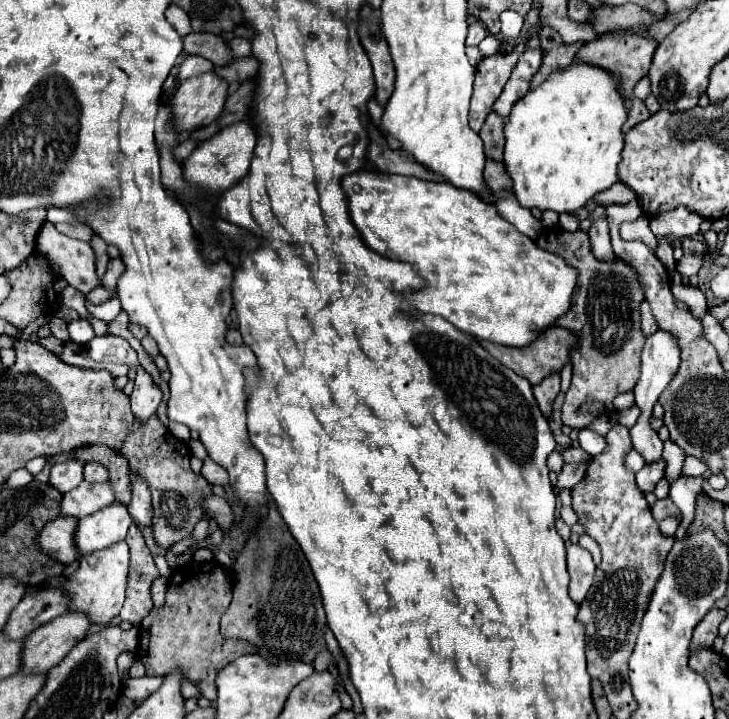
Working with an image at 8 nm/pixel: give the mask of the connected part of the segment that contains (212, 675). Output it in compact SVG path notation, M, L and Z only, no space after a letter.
M217 561L209 563L185 563L177 567L169 577L167 599L163 607L155 607L139 627L137 657L145 665L147 675L163 677L171 669L183 669L185 679L199 685L203 697L215 703L217 697L217 673L231 661L245 653L255 653L257 647L241 639L223 639L219 631L219 619L231 603L235 587L233 571L225 569Z

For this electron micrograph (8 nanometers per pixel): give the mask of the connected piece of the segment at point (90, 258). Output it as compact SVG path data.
M45 223L43 229L39 231L37 237L37 251L41 255L45 255L45 259L49 261L53 273L61 275L71 287L75 287L81 293L89 293L91 289L95 289L99 285L97 281L97 273L95 273L95 251L89 243L85 241L77 241L77 239L69 239L65 235L61 235L53 223Z

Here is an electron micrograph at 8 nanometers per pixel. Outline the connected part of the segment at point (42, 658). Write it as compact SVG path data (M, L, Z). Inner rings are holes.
M65 613L45 623L43 627L29 633L25 639L23 667L25 673L49 671L57 665L71 649L77 645L91 629L89 617L85 613Z

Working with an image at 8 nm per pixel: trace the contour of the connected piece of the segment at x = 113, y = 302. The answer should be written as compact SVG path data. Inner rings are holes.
M111 297L109 301L105 301L105 303L101 303L101 305L95 305L93 315L95 315L97 319L109 323L109 321L113 321L113 319L119 315L119 311L121 311L121 301L119 301L117 297Z

